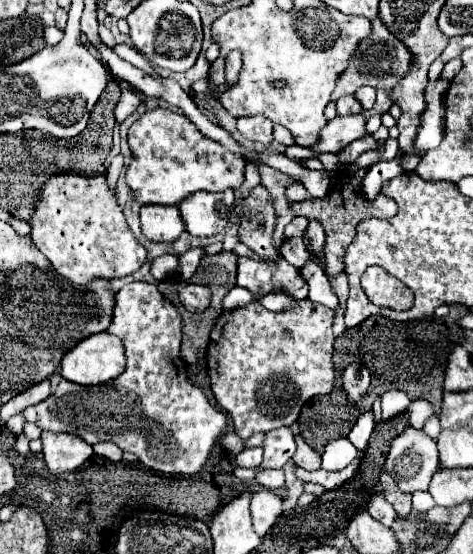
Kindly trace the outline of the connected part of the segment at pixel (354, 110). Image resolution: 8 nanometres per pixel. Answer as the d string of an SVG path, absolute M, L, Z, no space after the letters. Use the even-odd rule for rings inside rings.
M343 95L339 101L337 101L337 113L339 115L357 115L361 113L361 103L355 99L355 95Z

